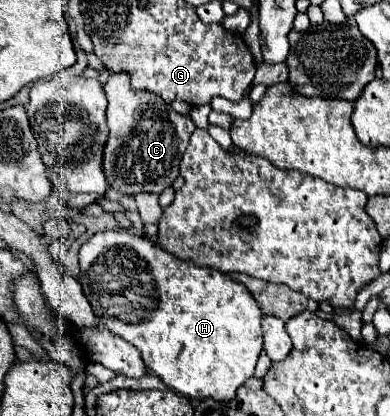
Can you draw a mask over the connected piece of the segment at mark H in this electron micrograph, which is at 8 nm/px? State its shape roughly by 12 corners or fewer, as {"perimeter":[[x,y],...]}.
{"perimeter":[[105,230],[79,250],[99,322],[169,388],[231,400],[263,350],[227,274]]}

